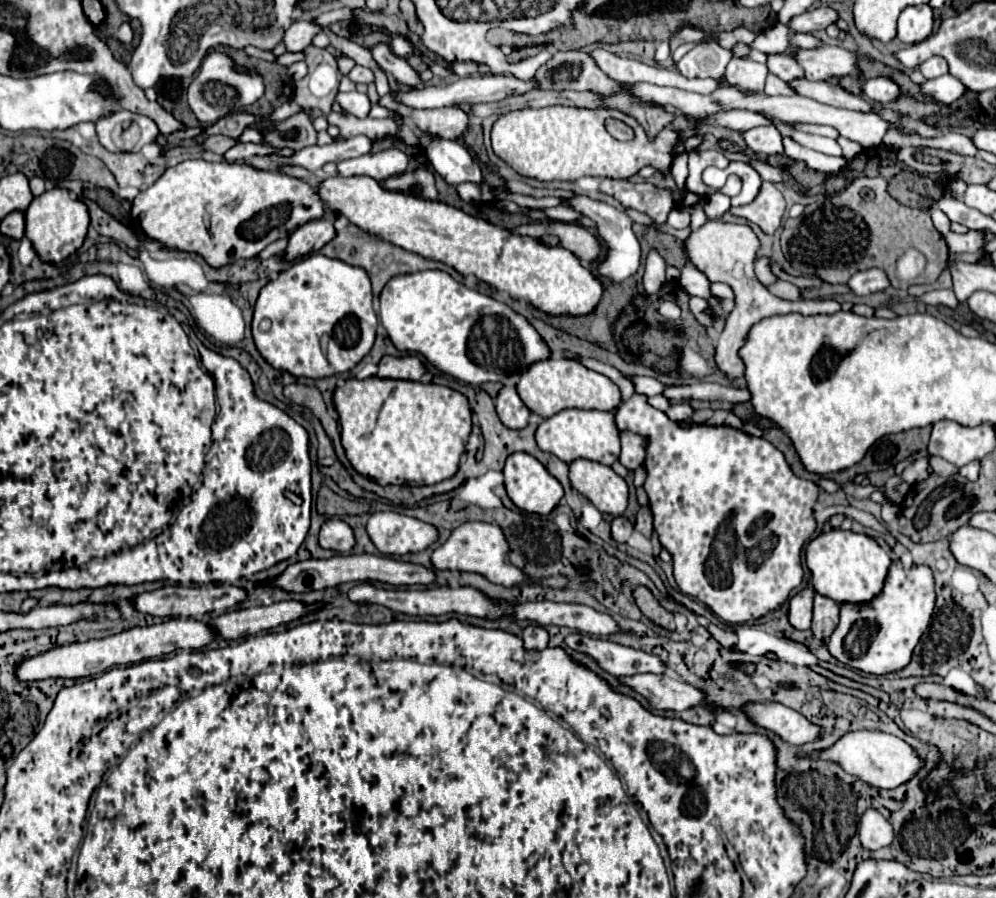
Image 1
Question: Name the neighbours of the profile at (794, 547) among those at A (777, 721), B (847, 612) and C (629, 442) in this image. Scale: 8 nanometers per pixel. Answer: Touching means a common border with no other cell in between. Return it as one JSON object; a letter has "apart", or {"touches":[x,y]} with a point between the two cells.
{"A":"apart","B":"apart","C":{"touches":[640,435]}}

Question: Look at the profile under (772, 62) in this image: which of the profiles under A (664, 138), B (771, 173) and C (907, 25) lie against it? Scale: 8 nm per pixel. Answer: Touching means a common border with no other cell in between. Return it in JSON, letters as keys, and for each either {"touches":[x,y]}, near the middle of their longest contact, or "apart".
{"A":"apart","B":"apart","C":"apart"}

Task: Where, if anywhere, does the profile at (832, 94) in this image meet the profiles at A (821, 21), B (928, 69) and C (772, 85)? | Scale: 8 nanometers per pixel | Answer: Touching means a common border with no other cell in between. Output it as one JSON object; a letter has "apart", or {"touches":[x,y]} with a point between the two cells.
{"A":"apart","B":"apart","C":{"touches":[790,87]}}

